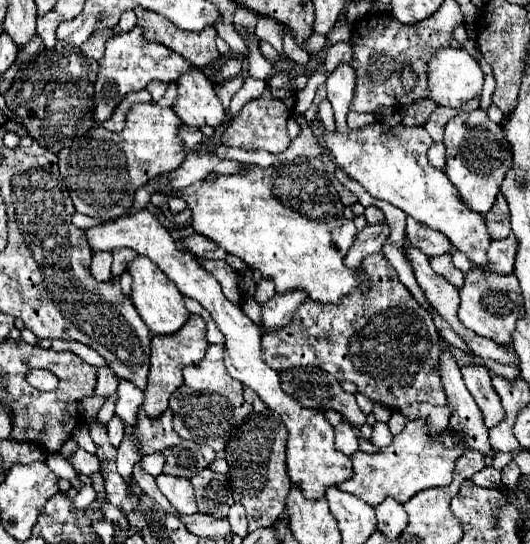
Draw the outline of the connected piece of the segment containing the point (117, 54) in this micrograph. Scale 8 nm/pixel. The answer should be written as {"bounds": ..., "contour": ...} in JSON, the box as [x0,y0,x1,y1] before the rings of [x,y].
{"bounds":[94,24,192,122],"contour":[[[136,24],[130,32],[120,32],[106,42],[104,58],[98,60],[98,66],[100,66],[98,68],[98,80],[94,84],[94,100],[96,100],[94,118],[98,122],[104,122],[106,118],[110,118],[112,110],[122,102],[122,98],[128,92],[144,90],[150,80],[174,82],[192,64],[186,62],[180,54],[162,46],[160,42],[152,42],[152,40],[144,38],[142,28]]]}

